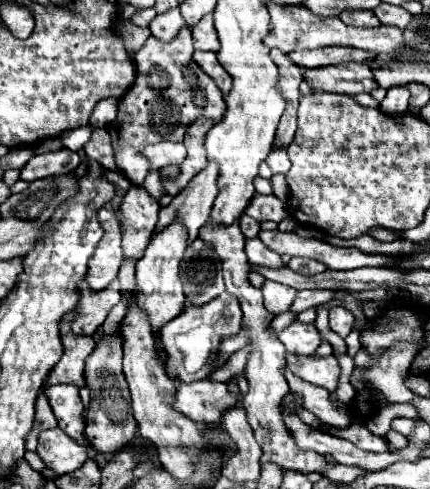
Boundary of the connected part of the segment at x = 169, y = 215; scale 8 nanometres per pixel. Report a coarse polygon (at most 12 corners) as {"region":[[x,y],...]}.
{"region":[[207,163],[167,207],[157,231],[179,215],[189,241],[209,219],[219,165]]}

